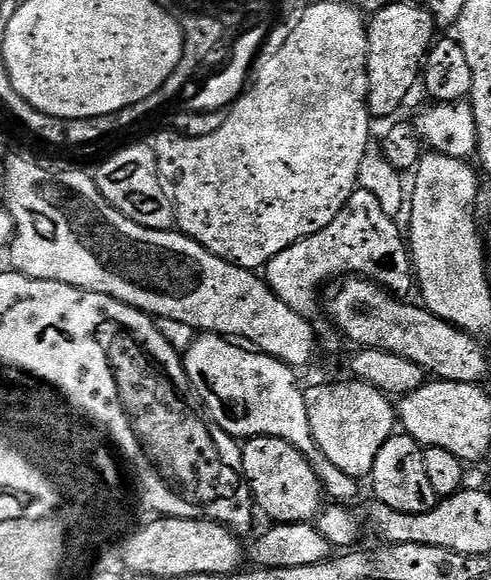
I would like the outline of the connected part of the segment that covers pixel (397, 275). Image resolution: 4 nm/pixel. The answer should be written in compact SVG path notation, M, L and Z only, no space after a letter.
M358 188L323 231L287 247L287 251L279 251L275 259L266 263L263 280L280 301L306 319L312 318L317 309L317 288L332 277L364 277L394 295L414 292L413 262L402 226L400 229L396 224L398 222L382 210L375 195Z

